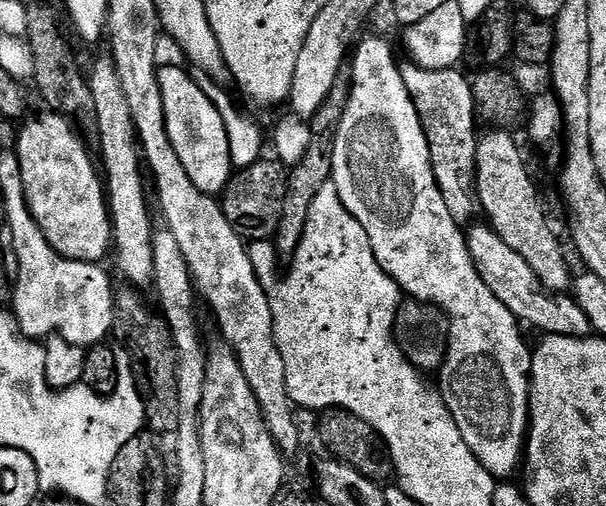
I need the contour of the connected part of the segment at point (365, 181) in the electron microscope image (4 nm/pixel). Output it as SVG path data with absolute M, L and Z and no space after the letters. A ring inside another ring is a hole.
M371 36L368 40L366 38L360 39L357 47L354 49L353 59L349 64L349 72L350 68L351 97L347 100L347 109L344 110L343 117L339 120L339 129L335 132L335 145L329 148L332 162L331 180L337 186L337 194L345 206L345 210L349 210L349 214L353 214L353 218L357 218L357 222L361 222L361 230L365 230L365 234L369 234L369 246L373 246L373 254L377 258L379 265L385 270L385 274L389 274L393 278L393 282L399 285L400 289L410 299L417 300L420 304L434 304L446 316L448 323L447 356L443 359L442 368L438 369L437 372L440 384L438 384L438 387L441 389L443 400L447 403L448 410L450 410L457 422L457 430L461 430L461 438L465 438L465 446L469 446L469 450L473 450L473 454L479 459L481 466L485 466L485 470L489 470L489 474L496 478L514 477L511 475L518 468L521 468L525 460L525 445L531 423L532 349L529 347L529 344L527 348L522 334L519 333L519 328L521 329L520 321L516 320L510 310L500 302L497 294L493 294L493 290L489 290L489 286L485 286L481 274L477 274L475 263L467 249L467 238L464 229L453 220L453 215L449 214L449 209L445 206L445 200L442 197L441 190L438 188L438 182L435 181L434 168L431 165L426 127L421 117L417 114L417 106L405 86L402 67L398 63L395 65L395 52L391 49L390 42L382 40L379 36Z

